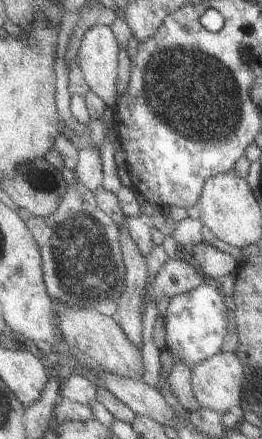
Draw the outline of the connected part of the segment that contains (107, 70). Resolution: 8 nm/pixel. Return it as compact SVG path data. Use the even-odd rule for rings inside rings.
M95 25L84 36L78 63L91 90L110 107L119 102L119 54L121 42L111 25Z

